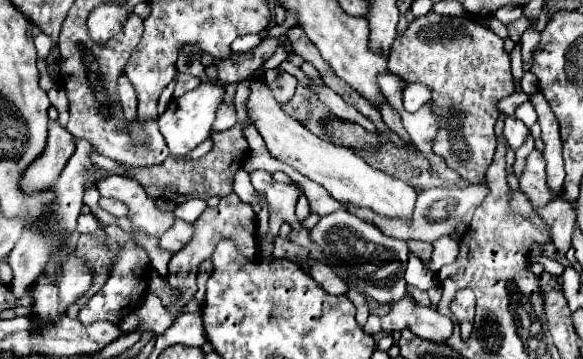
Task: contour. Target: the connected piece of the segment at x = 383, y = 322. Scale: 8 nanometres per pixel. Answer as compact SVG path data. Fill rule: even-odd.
M403 297L391 303L391 311L385 317L370 315L362 328L369 335L409 329L415 335L431 339L435 343L445 343L453 333L453 323L449 317L439 315L431 307L419 305L413 297Z

